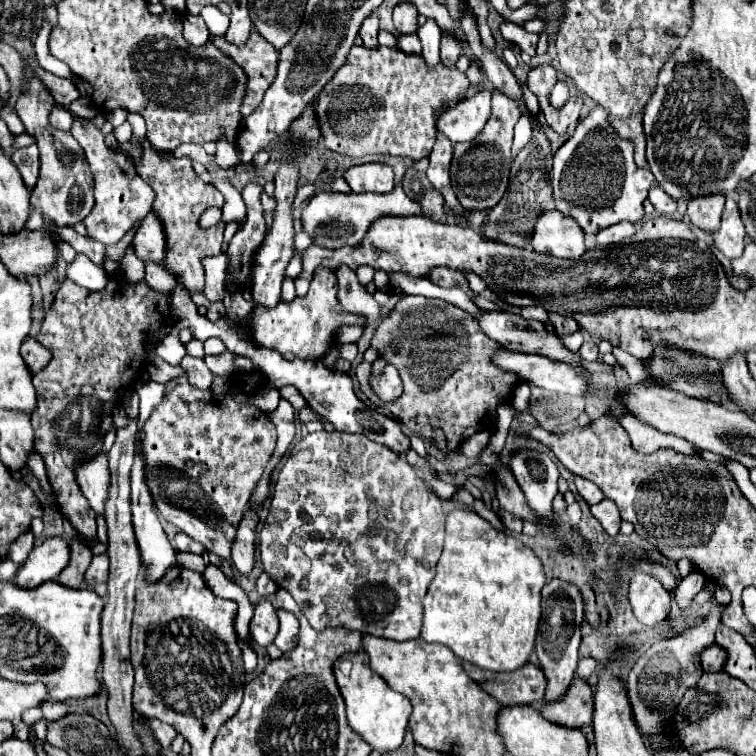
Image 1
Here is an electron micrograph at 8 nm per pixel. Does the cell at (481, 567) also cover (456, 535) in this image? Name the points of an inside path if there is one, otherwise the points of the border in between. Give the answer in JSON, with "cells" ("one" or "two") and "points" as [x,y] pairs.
{"cells":"one","points":[[467,550]]}

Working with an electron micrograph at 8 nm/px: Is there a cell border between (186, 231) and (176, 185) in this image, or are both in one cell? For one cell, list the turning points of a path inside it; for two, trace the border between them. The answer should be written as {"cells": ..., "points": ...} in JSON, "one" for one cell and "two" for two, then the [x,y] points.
{"cells":"one","points":[[180,227]]}

